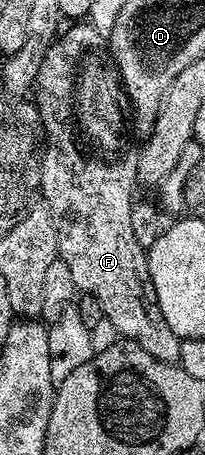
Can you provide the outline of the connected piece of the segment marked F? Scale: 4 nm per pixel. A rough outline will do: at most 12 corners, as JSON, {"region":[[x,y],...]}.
{"region":[[90,22],[55,38],[32,88],[40,195],[58,258],[123,340],[177,364],[147,248],[137,162],[74,140]]}

